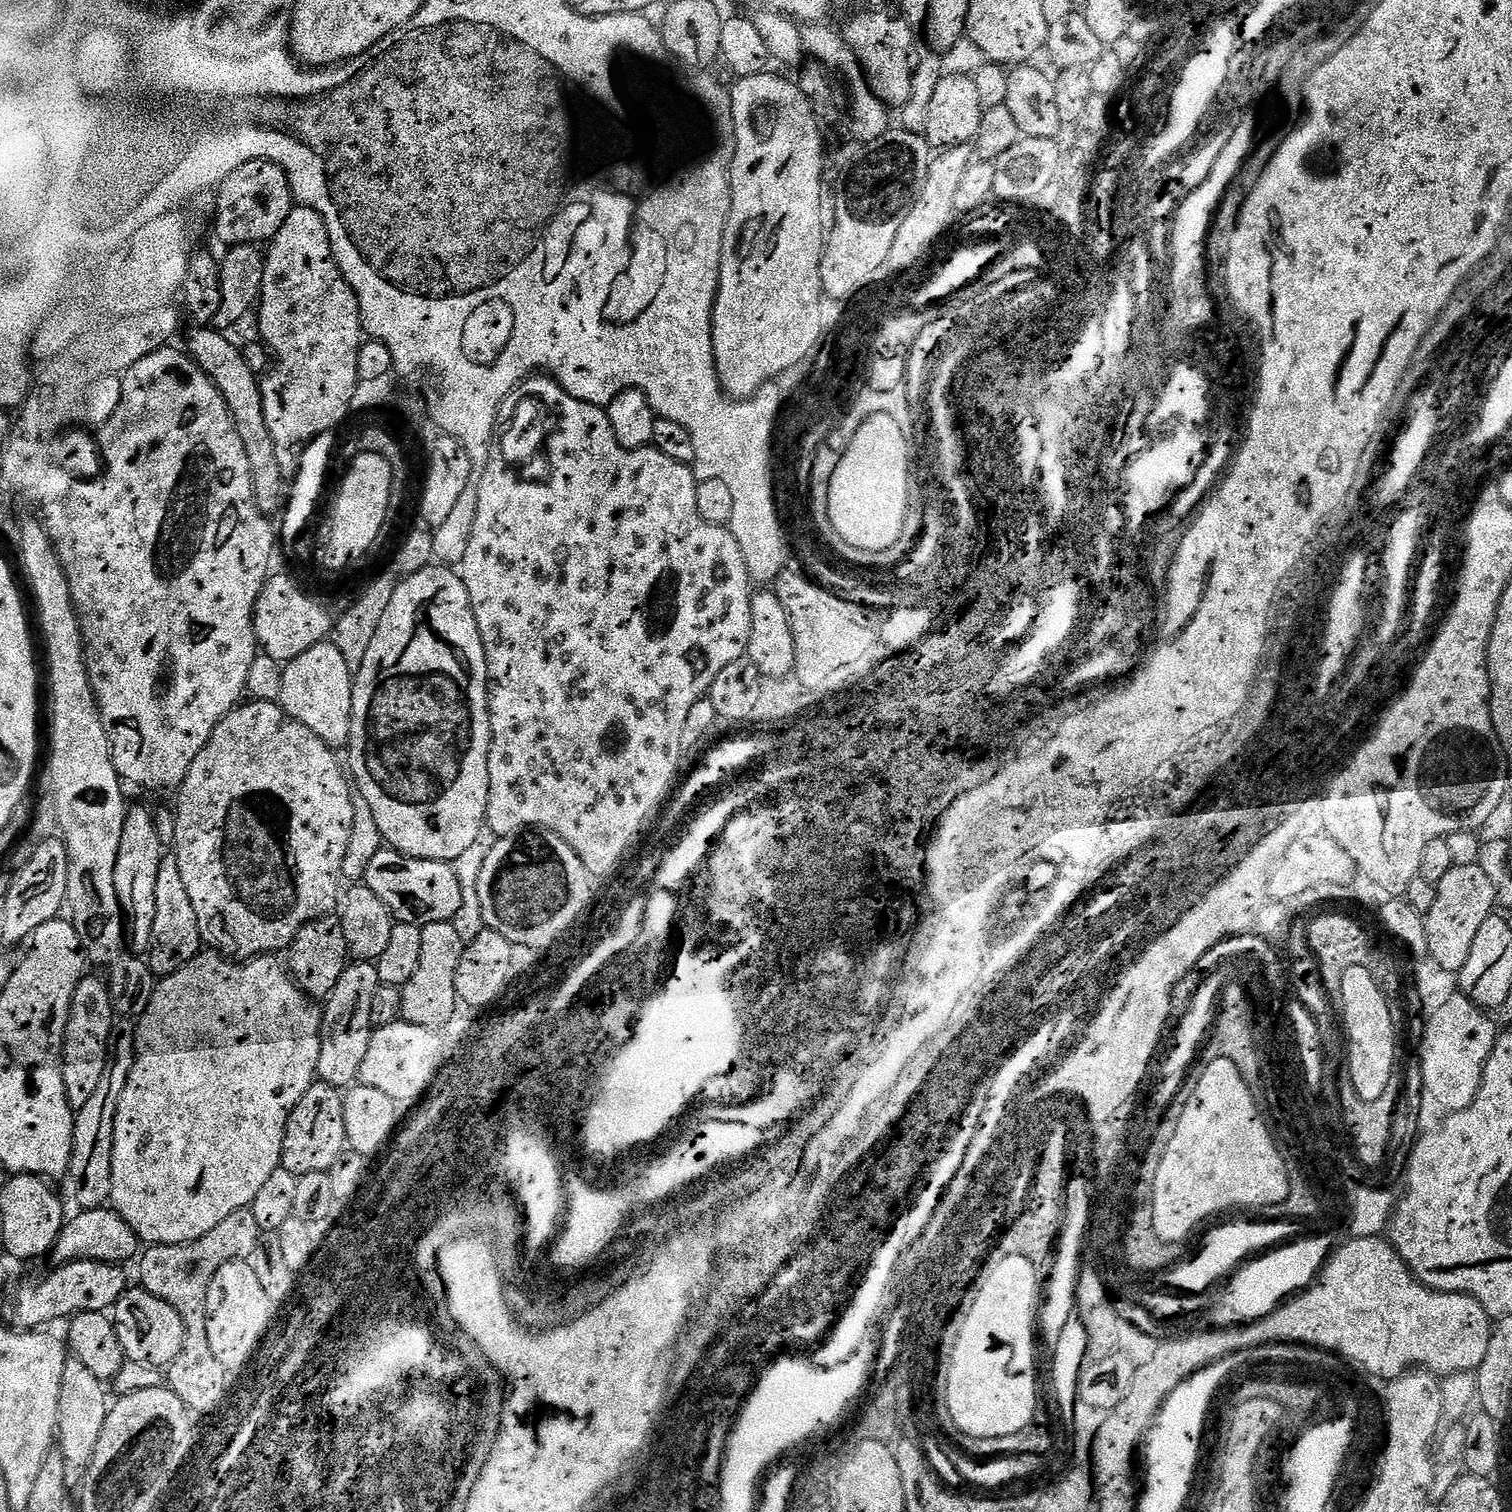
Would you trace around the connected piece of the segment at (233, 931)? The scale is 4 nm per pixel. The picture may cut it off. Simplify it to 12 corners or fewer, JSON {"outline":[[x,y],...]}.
{"outline":[[279,703],[176,796],[200,939],[283,953],[337,907],[354,788]]}

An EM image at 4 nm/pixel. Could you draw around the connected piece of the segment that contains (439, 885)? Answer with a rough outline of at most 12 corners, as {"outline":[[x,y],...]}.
{"outline":[[383,847],[363,883],[402,924],[452,922],[451,863]]}

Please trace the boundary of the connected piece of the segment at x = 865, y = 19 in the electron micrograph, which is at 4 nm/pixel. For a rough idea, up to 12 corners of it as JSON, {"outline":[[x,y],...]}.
{"outline":[[860,12],[842,35],[872,93],[910,102],[922,52],[902,14]]}

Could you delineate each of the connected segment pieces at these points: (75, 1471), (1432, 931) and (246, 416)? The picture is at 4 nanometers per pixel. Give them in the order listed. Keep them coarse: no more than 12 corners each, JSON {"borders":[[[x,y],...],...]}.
{"borders":[[[65,1359],[56,1435],[79,1485],[110,1407],[105,1381]],[[1479,864],[1454,865],[1424,917],[1427,955],[1458,974],[1497,908]],[[215,327],[187,351],[222,394],[260,511],[285,507],[286,477],[260,380]]]}

